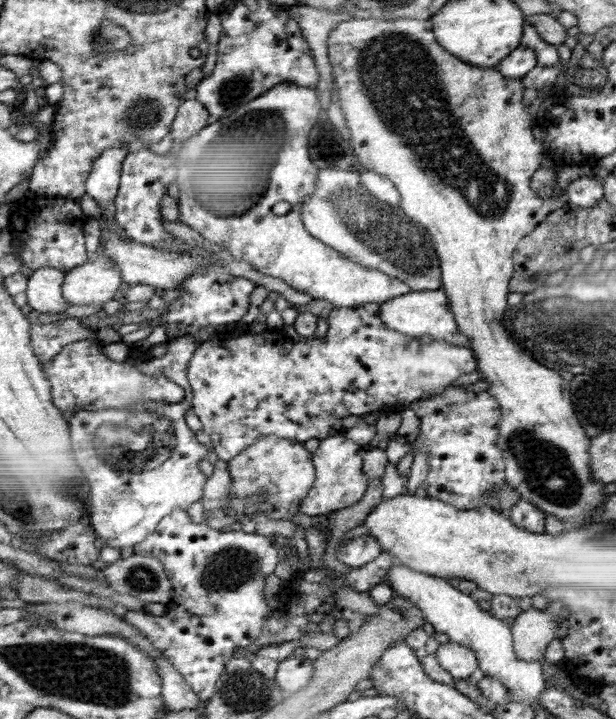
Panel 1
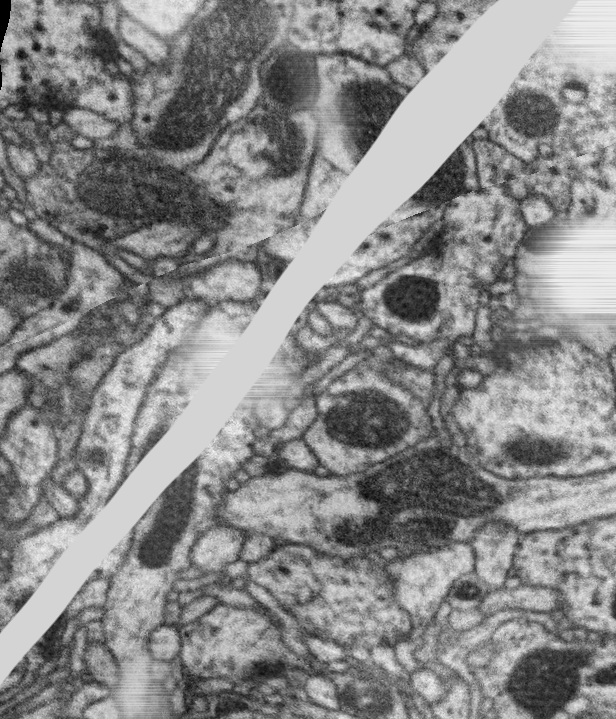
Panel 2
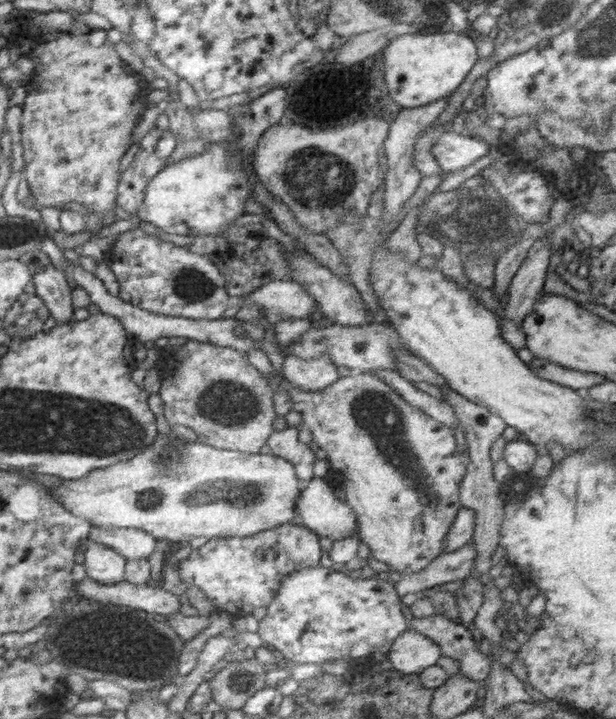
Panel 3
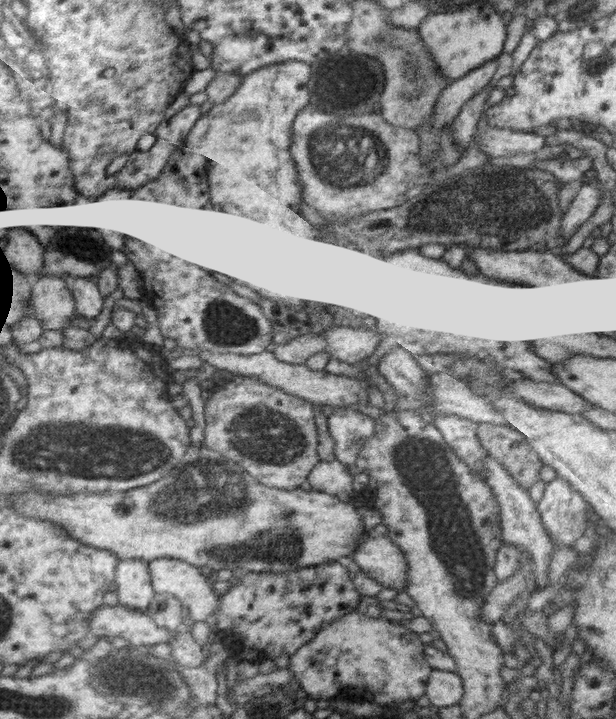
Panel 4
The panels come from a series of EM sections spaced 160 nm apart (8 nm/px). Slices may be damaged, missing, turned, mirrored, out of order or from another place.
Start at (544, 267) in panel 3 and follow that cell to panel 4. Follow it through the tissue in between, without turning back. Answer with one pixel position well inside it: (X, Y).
(586, 202)

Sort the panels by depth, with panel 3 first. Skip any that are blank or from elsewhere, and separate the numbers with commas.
3, 4, 2, 1

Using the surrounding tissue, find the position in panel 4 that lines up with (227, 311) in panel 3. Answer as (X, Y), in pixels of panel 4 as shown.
(267, 348)

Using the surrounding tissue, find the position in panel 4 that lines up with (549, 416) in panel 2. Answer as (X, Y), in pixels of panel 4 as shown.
(95, 420)

